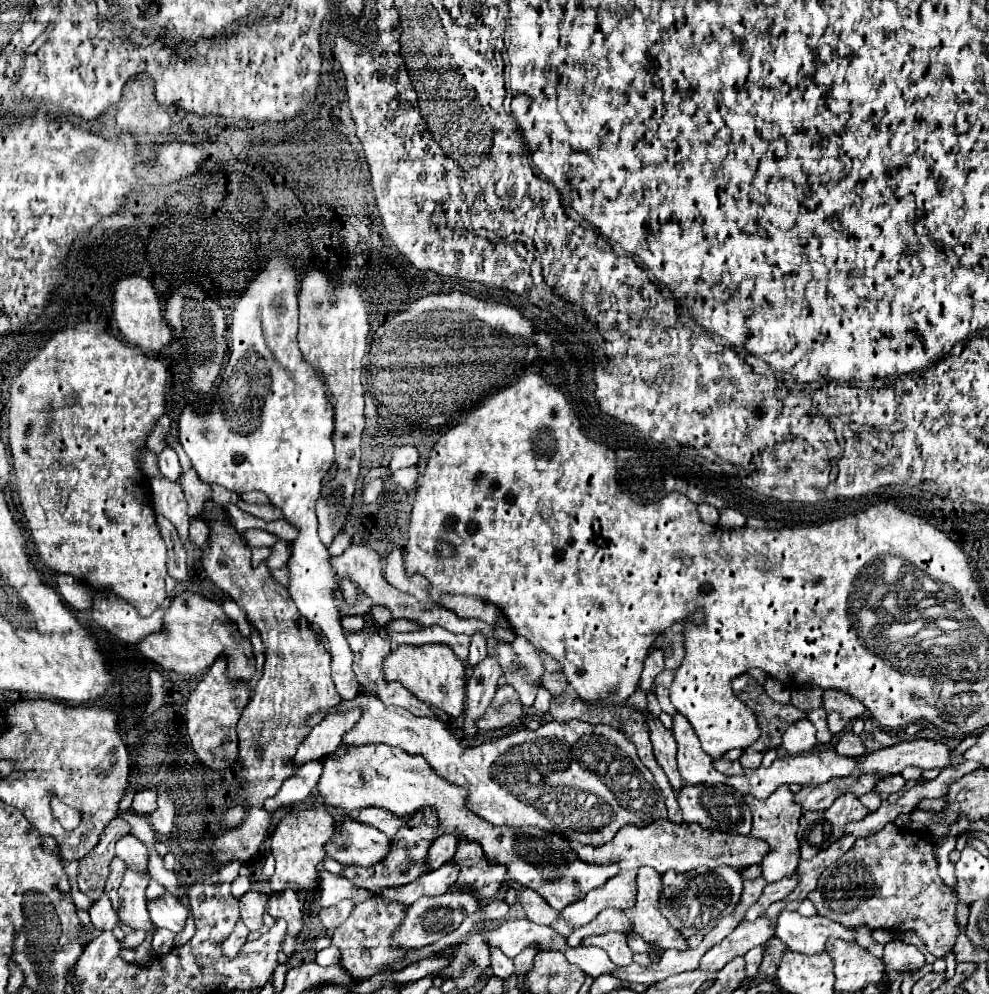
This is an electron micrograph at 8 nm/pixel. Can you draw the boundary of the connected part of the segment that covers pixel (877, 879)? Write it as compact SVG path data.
M895 823L885 825L881 831L865 839L857 839L855 845L839 861L835 861L821 873L817 887L809 893L809 899L815 903L819 915L829 917L845 927L865 925L869 929L891 929L891 931L911 929L925 941L927 949L935 957L945 957L945 953L953 949L959 931L955 923L957 893L949 885L945 885L937 873L933 839L901 831Z

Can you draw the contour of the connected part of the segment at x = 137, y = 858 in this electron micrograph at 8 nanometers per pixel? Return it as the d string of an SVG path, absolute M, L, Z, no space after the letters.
M121 835L117 841L117 857L121 857L125 863L135 865L139 871L147 871L147 861L149 861L149 853L147 847L133 835Z

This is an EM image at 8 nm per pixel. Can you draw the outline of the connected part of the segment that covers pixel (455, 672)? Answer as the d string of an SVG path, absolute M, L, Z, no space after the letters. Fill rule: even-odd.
M433 643L433 645L399 645L383 659L385 681L397 681L405 689L409 689L415 697L431 707L443 709L451 717L459 717L465 709L465 665L453 653L449 645Z

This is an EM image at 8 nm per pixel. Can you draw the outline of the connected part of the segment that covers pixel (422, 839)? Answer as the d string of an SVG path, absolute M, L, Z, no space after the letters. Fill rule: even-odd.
M417 811L411 817L405 817L403 827L399 829L399 833L395 835L395 839L391 841L389 847L389 855L385 857L385 861L379 861L377 865L371 867L357 867L357 865L349 865L343 869L343 875L361 889L367 889L369 893L381 893L383 889L389 887L403 887L407 883L411 883L413 879L417 879L423 869L425 869L425 861L427 861L427 851L433 843L433 839L439 835L439 817L433 811Z

